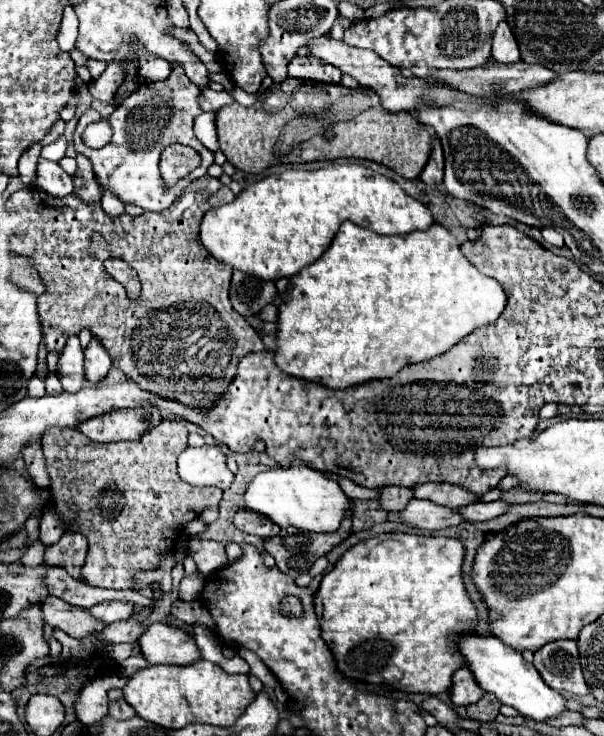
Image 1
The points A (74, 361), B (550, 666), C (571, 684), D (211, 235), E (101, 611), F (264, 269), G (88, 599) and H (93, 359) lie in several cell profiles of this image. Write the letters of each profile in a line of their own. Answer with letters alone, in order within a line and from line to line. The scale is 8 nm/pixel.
A
B C
D F
E
G
H

